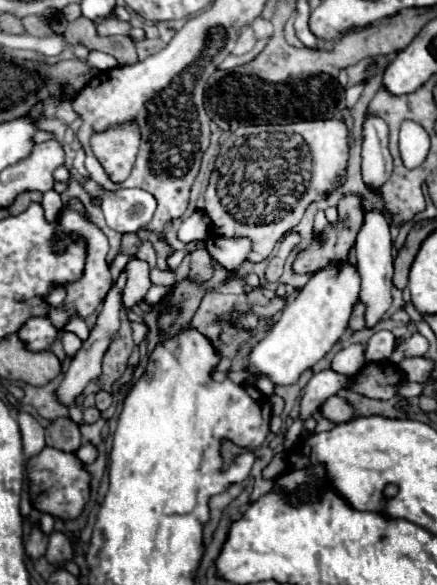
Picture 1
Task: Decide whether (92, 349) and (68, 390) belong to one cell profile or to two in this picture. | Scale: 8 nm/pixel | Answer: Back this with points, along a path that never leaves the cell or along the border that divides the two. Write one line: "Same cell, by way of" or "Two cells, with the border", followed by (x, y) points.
Same cell, by way of (90, 371)

